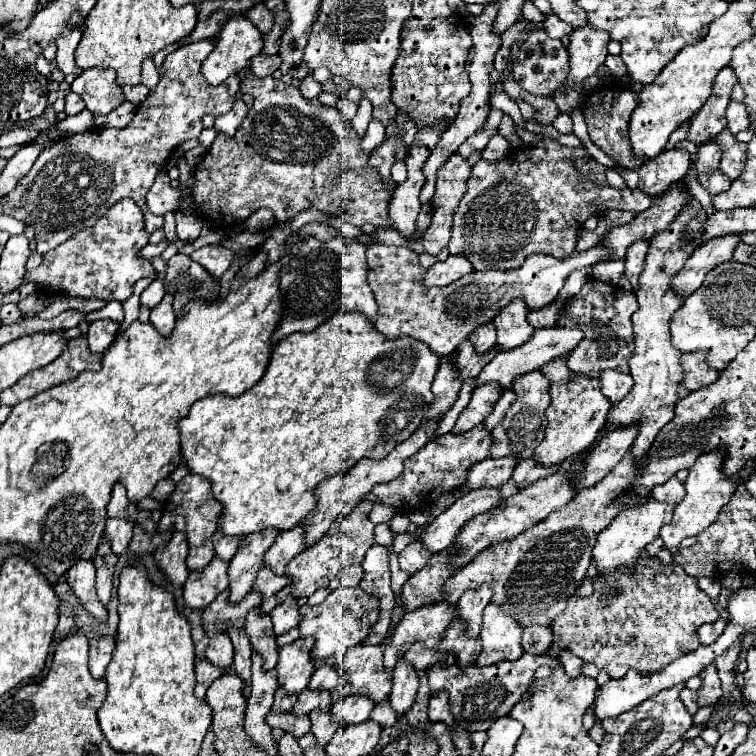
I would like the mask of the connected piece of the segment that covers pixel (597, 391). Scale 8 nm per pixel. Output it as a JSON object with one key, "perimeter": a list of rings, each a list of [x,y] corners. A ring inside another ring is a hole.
{"perimeter":[[[565,356],[553,358],[551,362],[541,366],[541,372],[545,378],[549,378],[549,394],[551,404],[545,410],[545,416],[549,420],[545,428],[543,442],[535,448],[533,460],[541,466],[559,466],[567,458],[573,458],[575,454],[581,454],[597,440],[599,430],[603,428],[603,418],[607,418],[607,410],[611,408],[609,398],[603,396],[599,380],[585,378],[579,374],[571,374],[565,366]]]}

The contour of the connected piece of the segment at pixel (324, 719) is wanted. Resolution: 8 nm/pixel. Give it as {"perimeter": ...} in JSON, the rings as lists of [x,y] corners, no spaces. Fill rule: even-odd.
{"perimeter":[[[315,710],[315,714],[309,714],[309,720],[311,720],[311,734],[315,736],[315,742],[319,746],[327,746],[327,742],[339,728],[339,722],[335,722],[335,718],[331,718],[331,712],[319,714],[319,710]]]}

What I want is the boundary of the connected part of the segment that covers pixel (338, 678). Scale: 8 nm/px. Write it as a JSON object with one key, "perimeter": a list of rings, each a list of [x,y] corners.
{"perimeter":[[[319,666],[311,680],[309,680],[309,690],[333,690],[335,686],[339,686],[339,682],[343,682],[343,674],[339,666]]]}

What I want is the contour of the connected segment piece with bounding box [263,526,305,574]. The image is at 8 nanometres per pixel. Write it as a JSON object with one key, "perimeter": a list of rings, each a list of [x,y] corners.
{"perimeter":[[[297,526],[297,528],[287,530],[277,536],[273,546],[263,556],[263,566],[269,568],[273,574],[283,574],[287,562],[303,550],[305,550],[303,530],[299,530],[299,526]]]}

